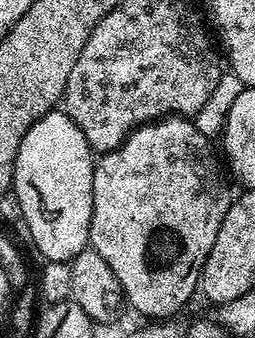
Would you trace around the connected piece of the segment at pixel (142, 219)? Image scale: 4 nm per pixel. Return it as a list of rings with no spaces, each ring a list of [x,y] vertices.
[[[172,115],[170,117],[160,117],[157,121],[151,121],[147,125],[141,125],[139,128],[134,129],[131,134],[122,141],[118,147],[116,147],[113,151],[109,151],[108,153],[102,154],[96,160],[95,170],[93,171],[93,215],[91,216],[91,240],[89,242],[90,248],[95,249],[97,251],[97,255],[101,255],[101,259],[105,259],[105,263],[109,263],[109,268],[113,270],[113,275],[117,275],[117,279],[121,283],[121,287],[123,288],[123,296],[125,298],[126,304],[128,306],[131,305],[136,309],[137,312],[140,313],[141,318],[143,319],[166,319],[166,318],[174,318],[176,315],[182,314],[182,309],[186,307],[187,300],[190,299],[191,296],[196,296],[197,290],[199,288],[199,276],[201,275],[201,271],[203,270],[203,264],[205,263],[205,259],[209,255],[210,249],[213,248],[213,239],[217,239],[217,231],[221,231],[221,219],[225,219],[225,211],[229,211],[229,207],[231,206],[233,200],[233,192],[231,193],[231,189],[227,186],[227,181],[223,178],[223,171],[225,173],[224,166],[221,164],[219,166],[219,161],[215,158],[215,149],[211,146],[210,136],[206,132],[201,129],[198,129],[194,123],[194,120],[180,117],[178,115]]]

